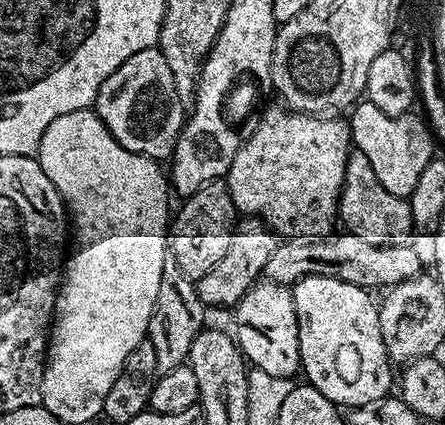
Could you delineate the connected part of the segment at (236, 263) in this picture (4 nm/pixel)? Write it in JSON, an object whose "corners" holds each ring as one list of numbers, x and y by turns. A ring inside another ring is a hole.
{"corners":[[244,216,239,219,239,229,233,234,230,240,230,252,206,272,206,276,195,279,196,291,204,302,205,307,228,306,234,308,246,296,246,292,255,286,258,279,263,275,266,268,266,260,270,260,270,255,274,253,274,248,278,245,277,235,273,234,267,226,263,225,259,218,255,216]]}

